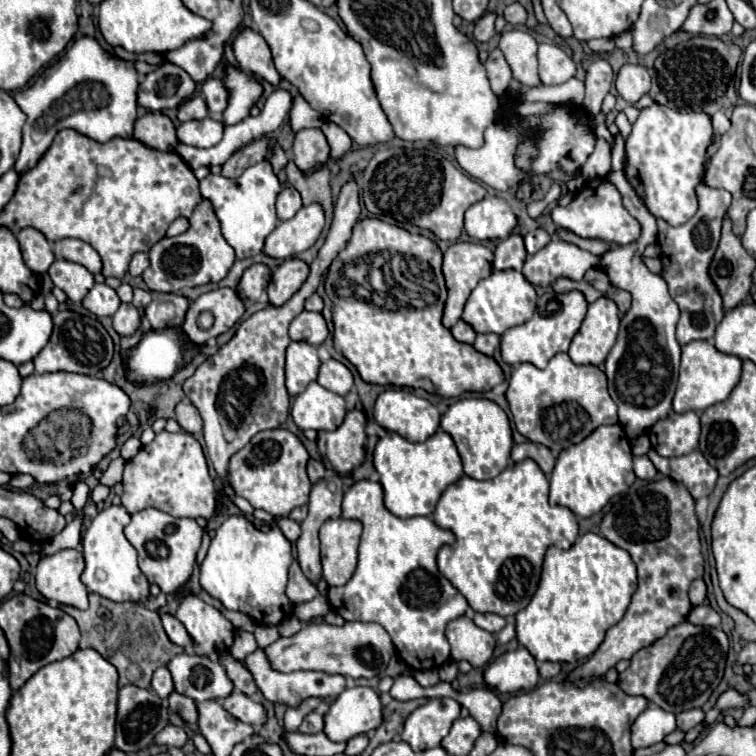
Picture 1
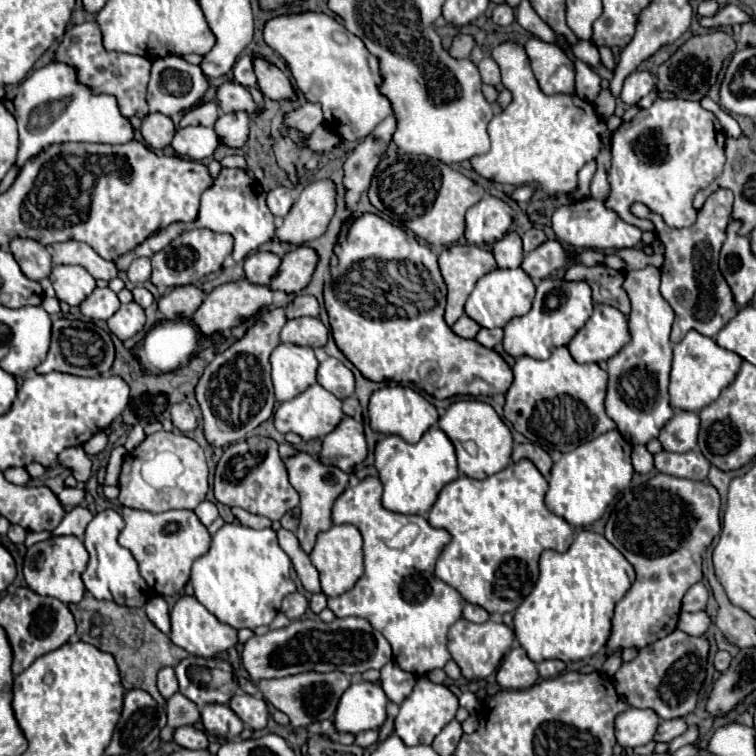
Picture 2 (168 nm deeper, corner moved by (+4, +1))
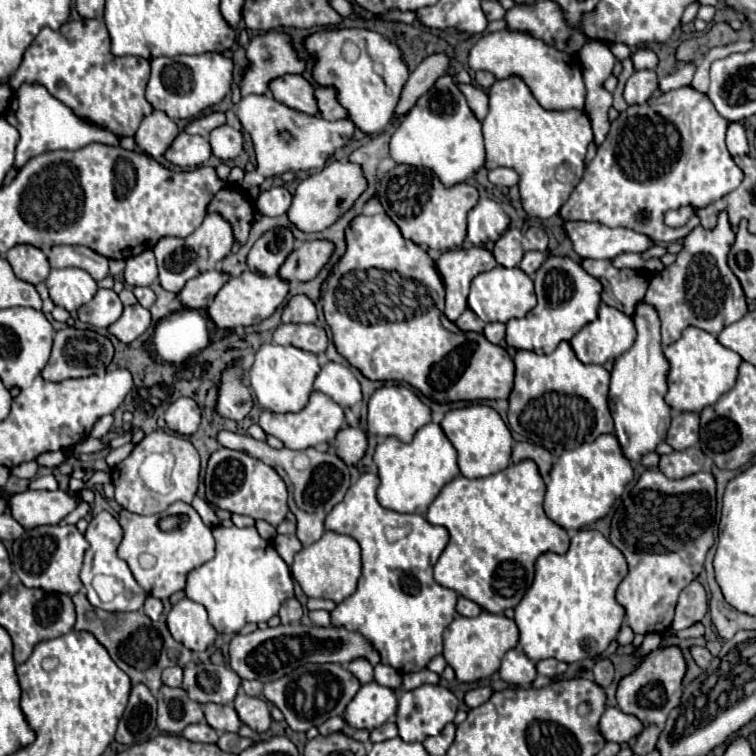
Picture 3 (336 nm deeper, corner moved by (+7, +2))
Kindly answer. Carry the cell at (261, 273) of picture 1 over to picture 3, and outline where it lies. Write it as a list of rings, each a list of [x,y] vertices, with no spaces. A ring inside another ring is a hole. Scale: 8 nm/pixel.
[[[271,229],[261,239],[255,241],[247,255],[247,265],[251,271],[261,275],[277,275],[281,263],[293,251],[293,235],[289,229]]]

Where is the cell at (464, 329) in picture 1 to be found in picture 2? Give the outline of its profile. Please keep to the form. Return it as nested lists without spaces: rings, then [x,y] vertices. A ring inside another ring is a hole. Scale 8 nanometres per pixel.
[[[462,316],[462,318],[452,326],[452,330],[454,330],[458,336],[462,336],[462,338],[474,338],[474,336],[478,334],[480,326],[478,326],[478,322],[474,322],[472,318]]]

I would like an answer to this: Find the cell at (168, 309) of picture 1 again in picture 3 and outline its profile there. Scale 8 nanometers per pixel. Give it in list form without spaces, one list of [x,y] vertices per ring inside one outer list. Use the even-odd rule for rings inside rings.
[[[205,271],[197,275],[185,285],[185,289],[181,289],[181,293],[177,293],[181,309],[205,309],[227,279],[229,275],[219,271]]]

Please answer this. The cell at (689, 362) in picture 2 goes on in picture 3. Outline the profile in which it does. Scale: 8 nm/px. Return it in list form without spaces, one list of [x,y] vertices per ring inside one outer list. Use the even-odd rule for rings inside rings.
[[[687,327],[679,341],[665,347],[665,357],[671,365],[669,391],[665,395],[667,405],[677,411],[693,413],[699,413],[703,407],[713,405],[723,393],[727,393],[735,385],[737,369],[743,361],[735,351],[723,347],[715,335],[697,327]]]

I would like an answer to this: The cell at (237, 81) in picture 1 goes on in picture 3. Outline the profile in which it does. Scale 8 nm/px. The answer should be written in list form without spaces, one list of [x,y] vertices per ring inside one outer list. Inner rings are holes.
[[[221,125],[221,127],[213,129],[213,133],[209,135],[209,143],[211,143],[213,155],[219,157],[221,161],[235,159],[243,151],[243,135],[241,135],[241,131],[233,129],[229,125]]]

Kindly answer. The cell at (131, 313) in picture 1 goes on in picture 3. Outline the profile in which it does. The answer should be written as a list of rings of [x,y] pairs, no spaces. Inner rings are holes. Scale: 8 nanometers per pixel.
[[[135,303],[131,307],[125,307],[123,315],[115,323],[109,325],[109,333],[113,333],[123,343],[131,343],[139,335],[145,333],[149,323],[151,323],[149,309],[145,309],[139,303]]]

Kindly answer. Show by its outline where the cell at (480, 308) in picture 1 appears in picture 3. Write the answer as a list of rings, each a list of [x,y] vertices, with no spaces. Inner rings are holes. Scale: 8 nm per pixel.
[[[497,265],[491,271],[479,273],[471,281],[469,292],[469,309],[481,317],[485,323],[507,323],[513,317],[523,317],[527,311],[531,311],[535,305],[535,291],[533,291],[533,281],[523,273],[519,267],[505,269]]]

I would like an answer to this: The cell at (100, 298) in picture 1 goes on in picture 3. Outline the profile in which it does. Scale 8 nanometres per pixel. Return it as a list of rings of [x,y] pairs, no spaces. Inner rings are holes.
[[[99,289],[95,297],[79,309],[79,319],[93,327],[109,327],[123,313],[123,305],[113,289]]]

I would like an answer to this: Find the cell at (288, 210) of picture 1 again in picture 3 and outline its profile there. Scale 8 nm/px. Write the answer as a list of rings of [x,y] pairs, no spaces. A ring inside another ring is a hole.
[[[271,187],[257,197],[257,211],[267,217],[285,215],[291,205],[291,193],[285,187]]]

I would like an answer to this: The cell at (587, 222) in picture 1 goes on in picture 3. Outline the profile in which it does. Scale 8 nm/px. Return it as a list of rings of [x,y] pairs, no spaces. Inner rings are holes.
[[[565,221],[563,223],[569,239],[573,241],[573,249],[585,259],[585,257],[591,257],[591,259],[613,259],[617,257],[619,253],[643,253],[649,245],[651,245],[651,239],[637,233],[637,231],[631,231],[631,229],[623,229],[623,227],[607,227],[607,225],[601,225],[601,223],[587,223],[587,221]]]

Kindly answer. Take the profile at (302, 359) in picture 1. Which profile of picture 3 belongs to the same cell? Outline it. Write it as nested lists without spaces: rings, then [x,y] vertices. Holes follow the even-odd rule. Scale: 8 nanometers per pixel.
[[[267,343],[267,345],[261,345],[261,349],[257,351],[249,377],[251,377],[251,387],[257,395],[257,401],[263,409],[287,413],[287,411],[299,411],[305,407],[313,391],[313,379],[317,373],[319,373],[319,363],[313,353],[291,345],[283,347],[277,343]]]

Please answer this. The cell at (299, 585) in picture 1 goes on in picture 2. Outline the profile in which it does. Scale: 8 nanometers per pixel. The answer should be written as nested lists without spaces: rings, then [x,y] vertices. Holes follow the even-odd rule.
[[[300,592],[288,594],[288,598],[284,598],[284,602],[282,602],[282,612],[290,620],[298,620],[306,612],[306,608],[308,608],[308,600]]]

